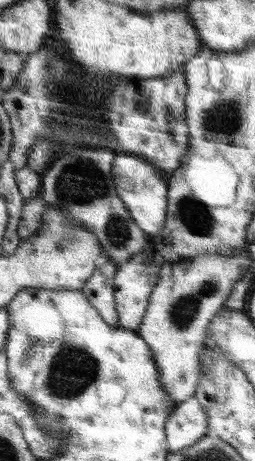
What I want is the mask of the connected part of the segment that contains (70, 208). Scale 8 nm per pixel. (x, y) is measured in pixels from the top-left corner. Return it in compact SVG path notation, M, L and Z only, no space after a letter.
M90 146L66 147L54 164L41 173L42 188L39 196L26 201L23 208L22 221L19 225L19 236L22 240L30 238L42 227L45 209L49 205L59 205L72 220L80 220L88 232L92 232L104 247L105 260L114 264L124 264L132 255L144 251L150 244L150 235L134 224L132 216L127 212L124 202L117 194L113 173L114 153L92 149Z

